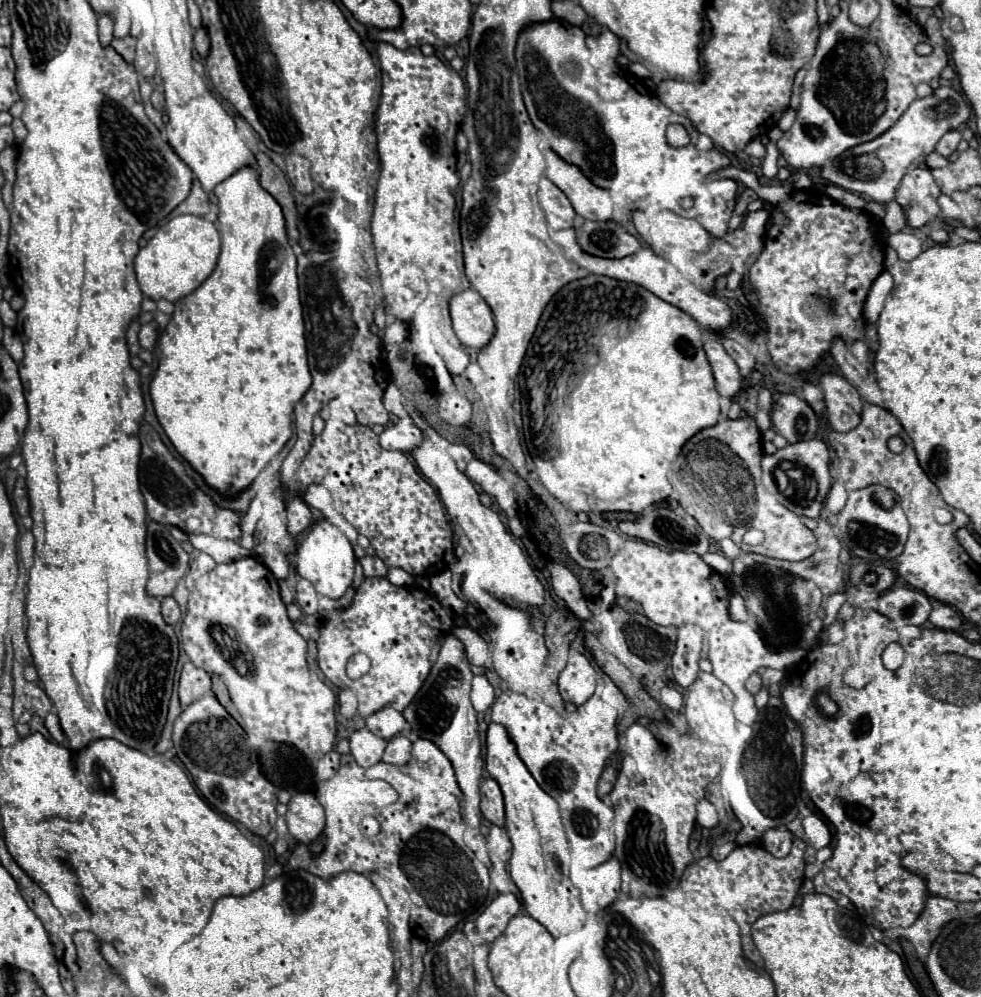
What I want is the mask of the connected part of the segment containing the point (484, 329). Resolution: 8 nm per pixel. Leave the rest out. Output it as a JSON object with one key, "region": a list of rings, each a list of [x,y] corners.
{"region":[[[467,290],[451,300],[451,316],[457,338],[465,346],[485,348],[495,336],[495,316],[475,290]]]}

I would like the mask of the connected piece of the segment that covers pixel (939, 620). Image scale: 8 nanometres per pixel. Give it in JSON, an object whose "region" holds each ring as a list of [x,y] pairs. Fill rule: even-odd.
{"region":[[[937,604],[931,610],[929,622],[939,630],[957,630],[963,623],[961,615],[949,604]]]}

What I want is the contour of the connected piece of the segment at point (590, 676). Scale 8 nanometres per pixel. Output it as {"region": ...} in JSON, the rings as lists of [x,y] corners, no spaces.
{"region":[[[571,650],[569,662],[563,668],[563,672],[559,674],[559,692],[563,700],[571,700],[575,704],[583,704],[593,696],[593,688],[595,688],[595,668],[589,664],[589,660]]]}

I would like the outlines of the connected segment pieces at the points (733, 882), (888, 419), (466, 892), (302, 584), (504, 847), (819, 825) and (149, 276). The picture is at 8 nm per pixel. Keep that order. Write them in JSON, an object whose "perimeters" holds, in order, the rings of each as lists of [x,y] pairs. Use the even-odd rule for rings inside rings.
{"perimeters":[[[[793,840],[793,850],[785,858],[773,858],[761,846],[743,844],[733,850],[721,864],[711,856],[701,858],[687,866],[681,882],[674,890],[669,890],[665,898],[671,906],[679,906],[683,910],[707,910],[711,914],[727,914],[729,918],[737,916],[737,924],[741,928],[743,952],[745,956],[759,968],[763,968],[763,958],[751,938],[751,926],[757,918],[767,912],[789,910],[803,886],[803,870],[805,870],[805,848],[803,840]]],[[[865,402],[863,404],[863,418],[861,418],[859,426],[849,432],[831,430],[827,440],[829,448],[835,452],[835,456],[839,460],[839,474],[841,474],[839,478],[847,486],[847,490],[857,490],[857,488],[865,488],[871,484],[881,484],[881,486],[887,486],[893,492],[897,492],[899,498],[909,498],[915,488],[929,486],[925,482],[927,476],[923,474],[923,470],[917,462],[913,440],[905,434],[903,426],[897,422],[897,418],[877,404]],[[895,434],[899,434],[907,442],[907,448],[901,454],[893,454],[887,448],[889,436],[895,436]]],[[[415,740],[411,756],[403,766],[377,762],[371,768],[359,768],[351,754],[343,754],[341,756],[341,772],[343,774],[363,774],[363,778],[369,778],[369,780],[385,780],[387,784],[391,784],[395,788],[397,800],[371,814],[381,826],[381,830],[375,836],[365,834],[365,828],[361,826],[363,816],[359,816],[357,812],[327,810],[325,850],[315,858],[315,856],[309,856],[307,846],[297,846],[293,852],[293,858],[291,858],[291,866],[305,868],[311,874],[317,874],[321,878],[331,878],[345,870],[363,872],[363,874],[377,870],[381,876],[387,874],[391,882],[409,882],[407,894],[413,902],[411,930],[417,938],[421,938],[425,942],[441,942],[447,936],[447,932],[451,932],[457,924],[481,914],[485,908],[485,900],[489,896],[489,886],[491,886],[489,868],[463,842],[463,834],[467,830],[467,826],[463,822],[463,794],[461,794],[461,788],[457,786],[455,772],[453,772],[449,758],[445,758],[445,754],[441,754],[441,750],[437,750],[437,746],[433,746],[433,742]]],[[[305,578],[299,580],[295,598],[297,598],[297,604],[301,606],[301,610],[303,610],[305,614],[315,614],[315,612],[317,612],[319,594],[317,594],[317,590],[313,588],[313,584],[311,584],[309,580],[305,580]]],[[[495,824],[491,826],[489,836],[487,836],[487,850],[493,862],[493,872],[507,870],[507,860],[511,856],[511,840],[503,826],[495,826]]],[[[815,814],[811,816],[805,816],[803,818],[803,828],[805,828],[805,836],[807,840],[811,842],[813,848],[825,848],[831,844],[831,832],[829,832],[829,826]]],[[[195,214],[173,216],[137,254],[135,258],[137,282],[143,294],[147,294],[149,298],[153,300],[165,298],[177,302],[179,298],[191,294],[213,272],[219,250],[221,234],[211,220]]]]}

